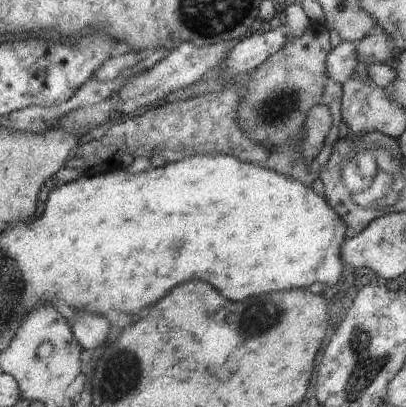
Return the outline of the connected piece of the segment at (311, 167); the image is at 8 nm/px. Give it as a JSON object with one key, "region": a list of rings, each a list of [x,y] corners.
{"region":[[[309,21],[308,28],[300,38],[290,36],[285,30],[284,46],[268,57],[257,69],[244,77],[240,90],[240,102],[236,106],[236,122],[242,134],[254,144],[264,146],[269,152],[263,167],[281,174],[288,180],[298,180],[300,184],[310,188],[314,180],[318,180],[319,171],[324,164],[323,155],[312,158],[310,162],[302,162],[298,154],[290,150],[292,138],[302,130],[304,118],[311,107],[326,106],[331,116],[331,130],[325,138],[331,149],[337,139],[338,125],[341,121],[341,85],[332,84],[332,80],[324,72],[324,60],[330,52],[328,28],[320,21]]]}

